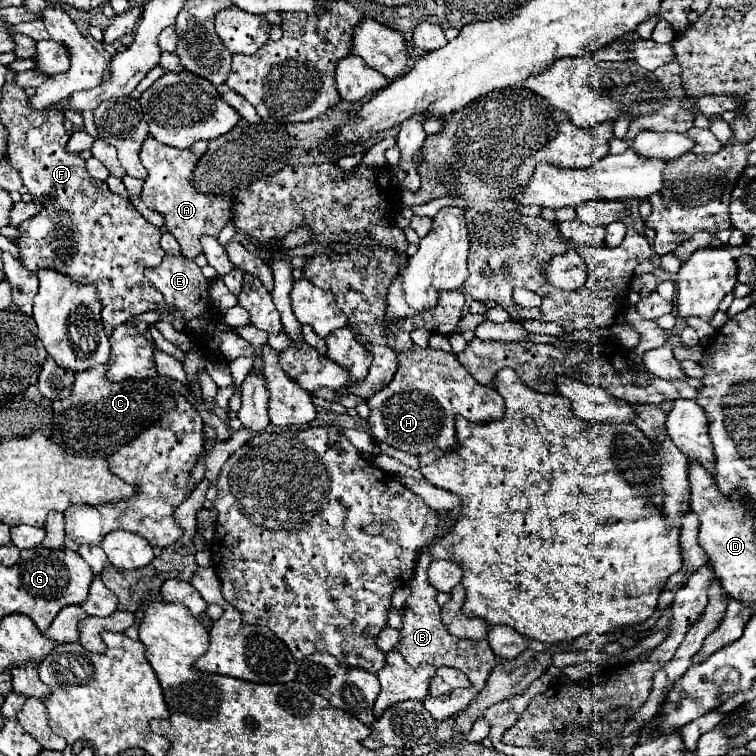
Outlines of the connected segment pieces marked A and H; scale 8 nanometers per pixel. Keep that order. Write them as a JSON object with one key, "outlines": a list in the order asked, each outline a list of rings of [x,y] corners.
{"outlines":[[[[148,134],[142,144],[142,150],[140,150],[140,160],[142,160],[144,168],[148,170],[148,178],[144,180],[142,200],[146,206],[152,206],[154,210],[158,210],[164,216],[168,232],[176,238],[176,242],[180,244],[182,254],[186,258],[196,258],[202,252],[200,236],[204,236],[204,234],[218,236],[220,230],[232,218],[232,214],[228,212],[232,198],[216,198],[212,194],[202,196],[192,186],[194,164],[206,152],[206,148],[208,148],[208,142],[198,142],[198,144],[194,142],[194,146],[190,146],[186,150],[168,148],[168,146],[156,142],[154,138],[150,138],[150,134]]],[[[412,346],[398,354],[400,368],[392,382],[368,400],[368,428],[376,440],[388,442],[408,454],[424,454],[434,448],[456,444],[454,416],[460,414],[470,422],[498,420],[504,414],[504,398],[490,386],[478,384],[472,374],[458,362],[454,352]]]]}

